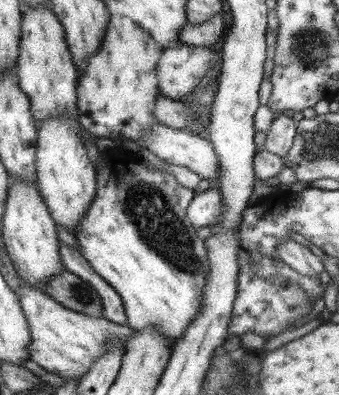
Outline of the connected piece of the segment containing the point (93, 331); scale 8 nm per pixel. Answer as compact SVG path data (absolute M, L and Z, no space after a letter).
M20 279L20 284L17 288L17 297L20 297L22 310L30 327L32 341L30 345L30 359L43 367L45 371L53 373L53 375L58 375L62 379L70 379L70 377L80 378L90 370L90 367L93 367L94 361L97 361L108 350L108 345L114 341L114 337L122 339L122 343L125 343L126 348L128 339L134 336L134 330L127 324L117 325L101 315L100 317L91 317L90 315L71 311L57 303L54 299L51 299L43 291L31 288L31 285L26 283L26 281Z

